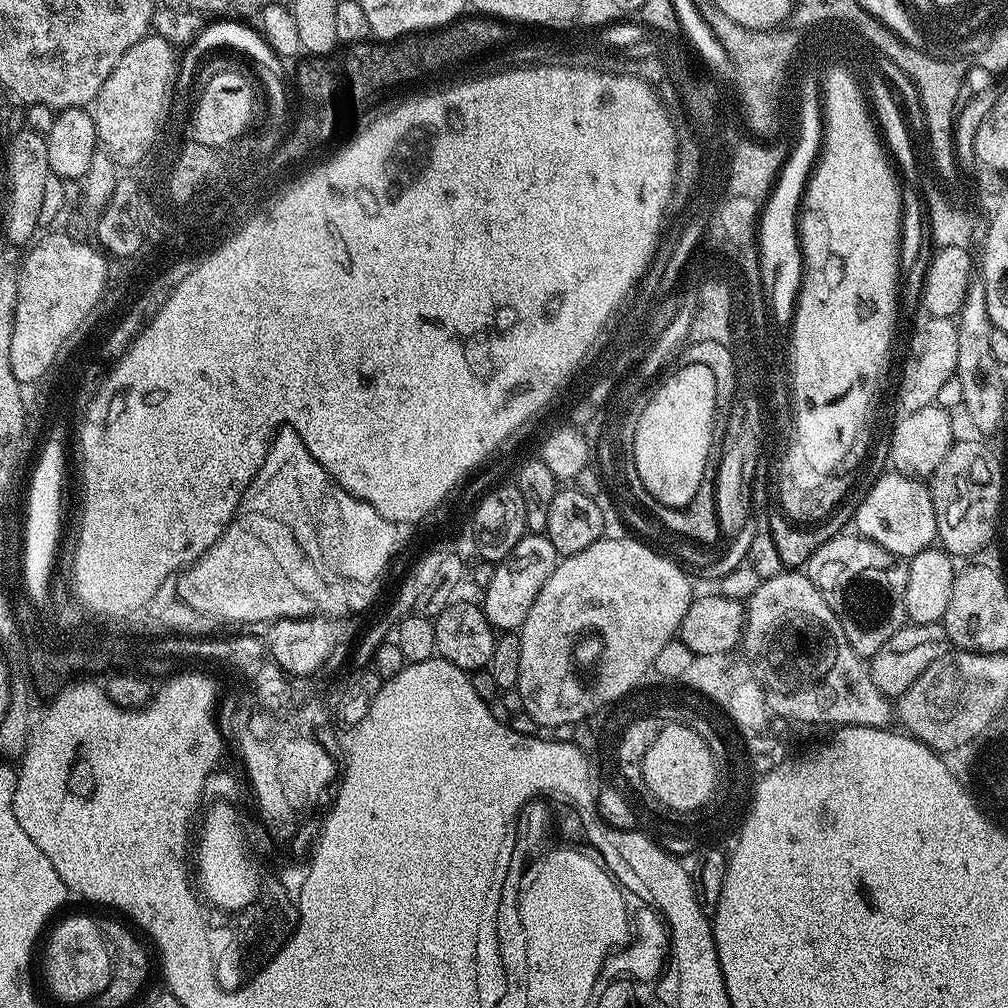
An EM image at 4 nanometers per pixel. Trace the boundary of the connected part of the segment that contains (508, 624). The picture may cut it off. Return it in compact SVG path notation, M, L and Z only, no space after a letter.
M525 534L506 554L504 560L495 565L494 578L482 589L482 607L493 629L501 633L519 629L526 614L546 580L553 574L558 563L558 553L544 534Z

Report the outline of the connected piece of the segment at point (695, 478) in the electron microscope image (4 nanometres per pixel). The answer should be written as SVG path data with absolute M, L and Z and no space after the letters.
M700 365L677 370L653 394L646 410L642 410L642 418L638 418L638 430L634 434L634 462L639 484L646 486L646 490L650 490L650 494L654 494L654 498L666 507L686 507L697 493L702 474L714 452L711 438L715 418L714 374L710 374L709 367Z

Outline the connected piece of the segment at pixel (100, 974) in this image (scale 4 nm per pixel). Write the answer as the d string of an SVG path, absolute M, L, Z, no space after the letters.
M68 916L50 932L44 948L44 980L49 990L64 1004L95 1001L112 978L112 956L99 923L88 916Z

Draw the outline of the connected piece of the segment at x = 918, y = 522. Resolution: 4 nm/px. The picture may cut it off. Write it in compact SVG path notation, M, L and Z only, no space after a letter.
M888 470L885 476L877 478L876 485L865 494L864 501L861 499L857 503L854 528L859 535L866 537L878 546L882 546L882 550L901 558L910 558L922 550L933 547L937 543L938 537L936 535L936 515L934 514L931 487L923 479L906 476L895 470Z

